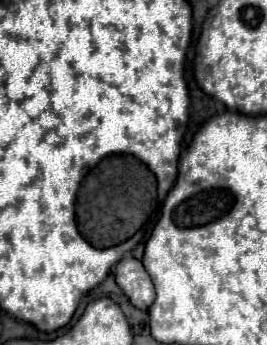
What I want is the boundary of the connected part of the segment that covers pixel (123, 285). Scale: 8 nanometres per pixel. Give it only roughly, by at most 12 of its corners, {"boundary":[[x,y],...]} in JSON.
{"boundary":[[125,254],[115,282],[133,306],[147,310],[155,298],[143,264]]}

